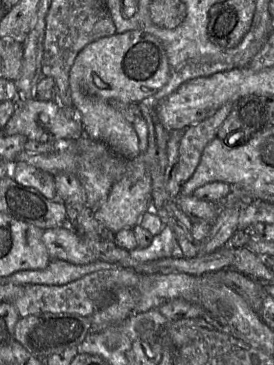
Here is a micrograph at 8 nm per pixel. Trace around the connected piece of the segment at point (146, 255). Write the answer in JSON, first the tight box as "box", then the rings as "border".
{"box":[129,224,184,262],"border":[[[166,224],[159,234],[153,236],[152,242],[148,247],[137,247],[129,252],[132,258],[140,262],[147,262],[160,258],[184,257],[173,230]]]}

